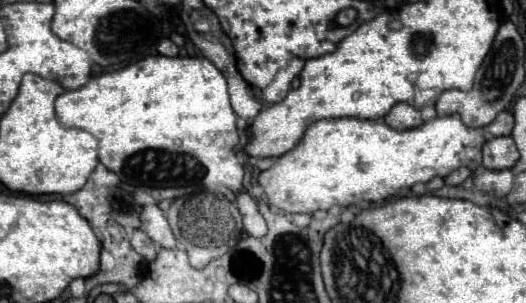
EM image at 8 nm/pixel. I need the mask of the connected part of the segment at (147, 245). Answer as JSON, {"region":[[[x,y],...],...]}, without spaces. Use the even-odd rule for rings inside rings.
{"region":[[[135,229],[135,231],[133,231],[131,247],[133,247],[141,257],[145,257],[147,261],[153,261],[153,257],[157,257],[157,251],[159,251],[159,245],[153,243],[153,241],[145,235],[145,231],[141,231],[141,229]]]}

